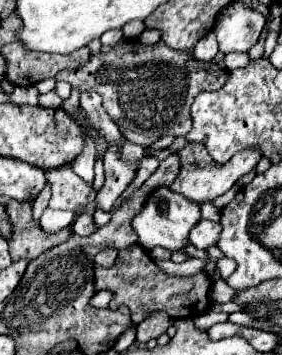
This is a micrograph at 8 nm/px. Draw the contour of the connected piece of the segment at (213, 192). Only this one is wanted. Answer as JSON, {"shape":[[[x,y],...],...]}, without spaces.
{"shape":[[[189,143],[179,151],[179,173],[177,173],[175,181],[169,185],[169,189],[187,197],[193,203],[209,203],[215,197],[229,191],[237,183],[239,177],[253,171],[259,159],[261,159],[259,151],[251,149],[251,151],[239,151],[239,155],[231,157],[231,161],[227,161],[225,165],[219,165],[207,155],[207,151],[203,151],[203,145]]]}

